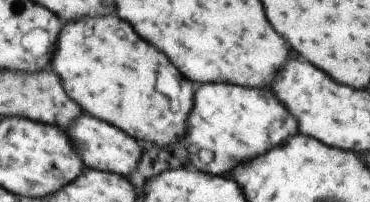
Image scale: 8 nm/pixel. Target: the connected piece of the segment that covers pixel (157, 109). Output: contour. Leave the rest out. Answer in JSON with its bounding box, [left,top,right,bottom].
[51,16,195,146]

